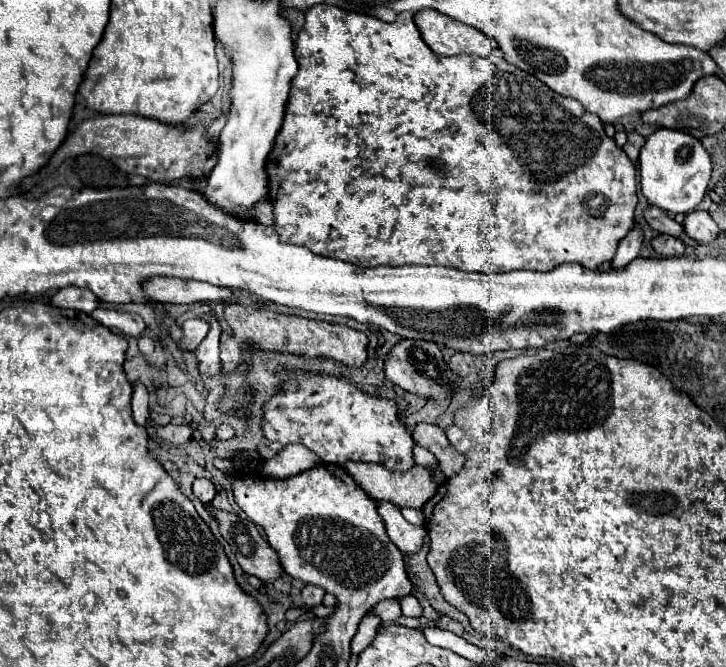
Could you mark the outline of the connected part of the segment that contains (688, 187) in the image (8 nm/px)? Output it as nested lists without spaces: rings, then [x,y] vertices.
[[[660,128],[654,134],[648,136],[644,148],[640,150],[640,190],[646,196],[646,200],[654,206],[660,206],[668,214],[688,214],[696,210],[696,206],[702,202],[708,182],[710,182],[710,156],[690,134],[684,134],[680,130]]]

